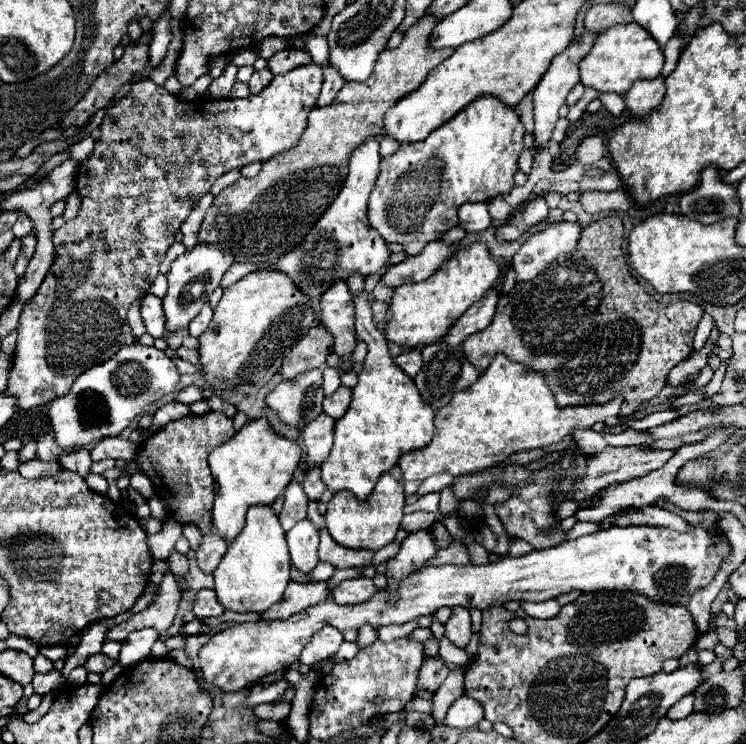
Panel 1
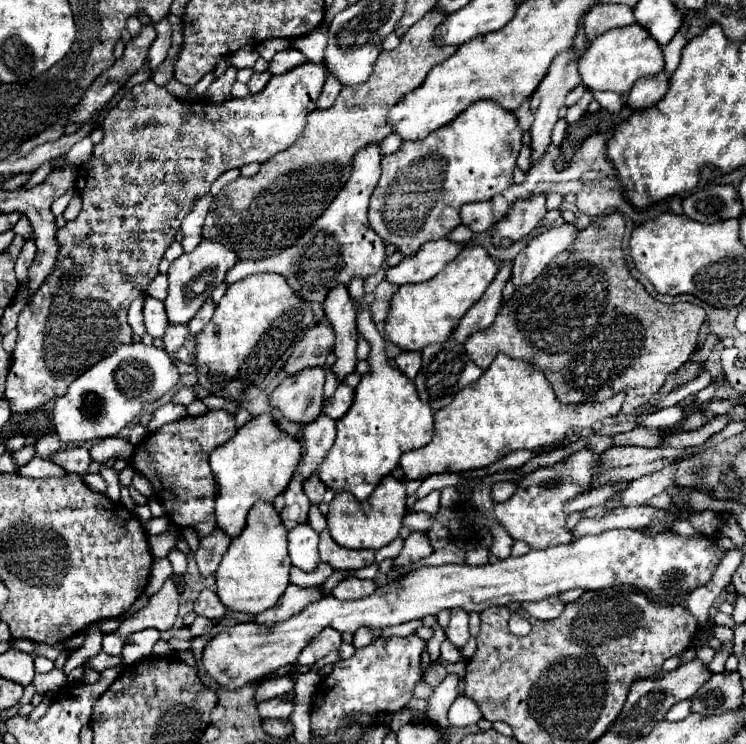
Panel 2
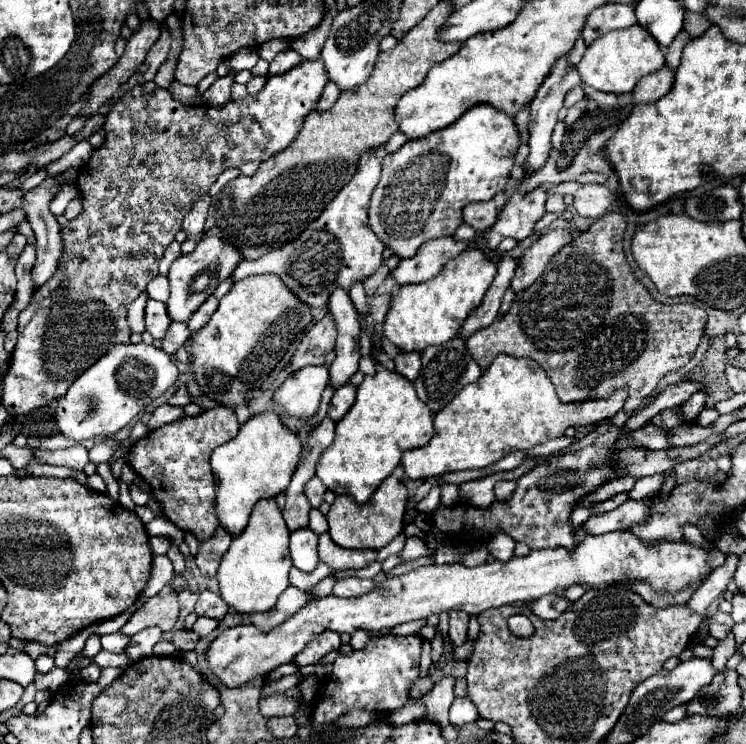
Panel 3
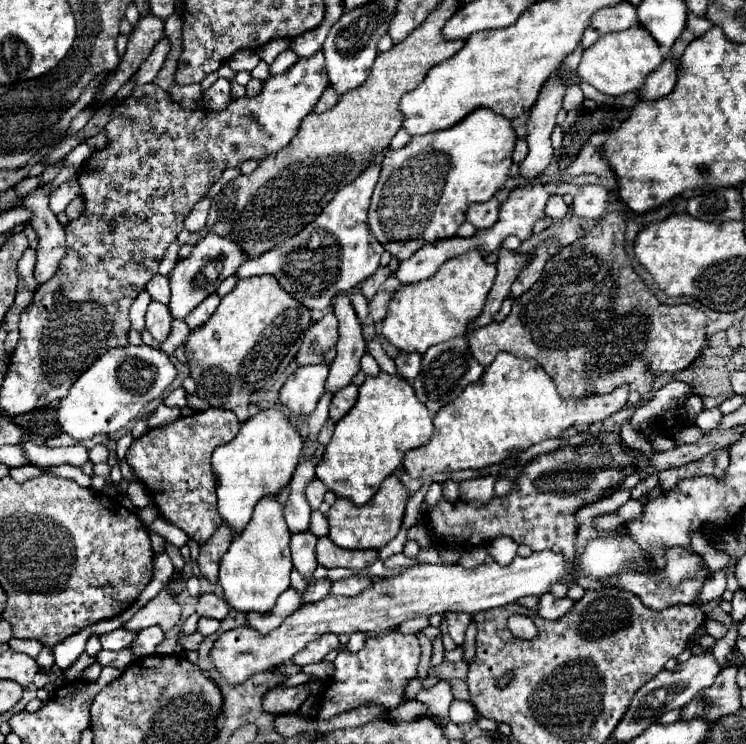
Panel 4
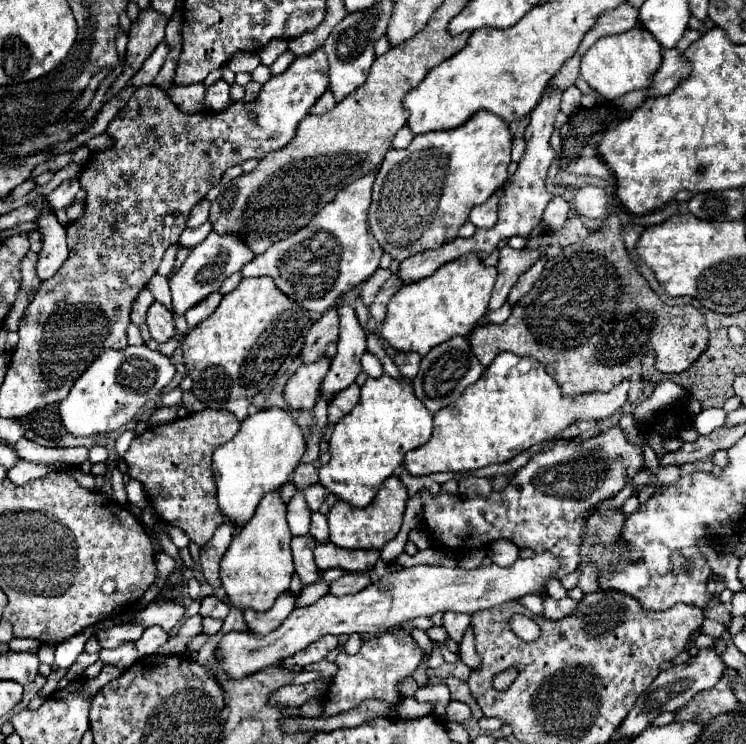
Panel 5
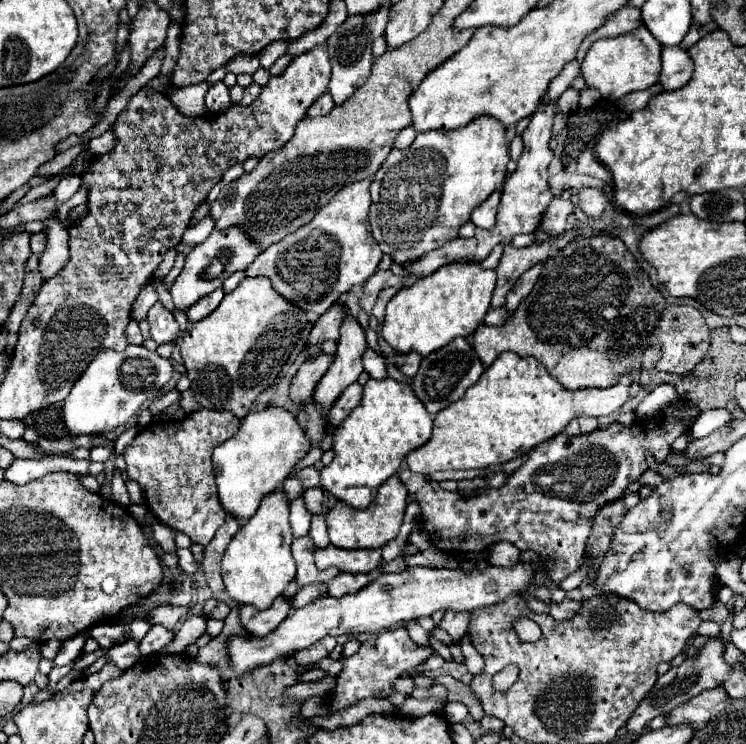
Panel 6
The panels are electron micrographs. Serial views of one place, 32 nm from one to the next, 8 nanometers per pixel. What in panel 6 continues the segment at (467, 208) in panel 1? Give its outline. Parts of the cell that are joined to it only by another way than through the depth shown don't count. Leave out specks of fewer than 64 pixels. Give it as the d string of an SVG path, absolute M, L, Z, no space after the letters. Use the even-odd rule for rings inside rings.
M494 192L488 200L484 200L484 204L476 206L472 210L470 220L478 226L478 228L492 228L496 224L496 210L498 210L498 202L500 202L500 192Z

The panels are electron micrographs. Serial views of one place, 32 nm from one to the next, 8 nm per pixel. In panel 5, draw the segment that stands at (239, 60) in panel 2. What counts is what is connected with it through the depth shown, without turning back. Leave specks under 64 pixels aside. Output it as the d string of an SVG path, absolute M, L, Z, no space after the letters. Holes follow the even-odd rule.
M238 52L233 55L226 66L235 74L240 72L252 72L256 68L256 64L260 64L260 58L252 52Z

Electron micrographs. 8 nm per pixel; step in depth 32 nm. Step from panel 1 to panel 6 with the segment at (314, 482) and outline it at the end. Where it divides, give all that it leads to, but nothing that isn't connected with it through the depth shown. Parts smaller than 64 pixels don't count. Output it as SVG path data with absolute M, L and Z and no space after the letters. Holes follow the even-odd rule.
M316 486L316 488L308 488L308 490L304 490L304 502L306 502L308 512L312 512L312 514L322 514L324 488Z

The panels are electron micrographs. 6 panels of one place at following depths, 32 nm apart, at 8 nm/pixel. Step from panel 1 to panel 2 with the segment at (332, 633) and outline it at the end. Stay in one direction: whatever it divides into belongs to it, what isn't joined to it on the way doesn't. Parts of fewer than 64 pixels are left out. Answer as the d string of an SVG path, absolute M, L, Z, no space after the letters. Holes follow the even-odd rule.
M324 628L318 636L314 636L314 640L300 652L298 656L298 664L308 664L312 666L314 662L318 662L320 658L328 656L330 652L338 652L342 644L342 634L336 632L334 628Z

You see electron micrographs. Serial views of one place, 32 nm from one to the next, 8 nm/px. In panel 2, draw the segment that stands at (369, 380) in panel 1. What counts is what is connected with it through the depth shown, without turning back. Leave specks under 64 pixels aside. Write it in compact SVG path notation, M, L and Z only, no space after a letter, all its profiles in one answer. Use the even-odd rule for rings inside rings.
M362 300L356 304L356 310L358 334L370 344L370 370L362 374L360 384L354 390L354 402L350 410L342 416L342 420L336 422L336 442L324 462L318 466L318 476L332 492L346 490L352 492L356 500L366 500L380 478L398 466L398 452L422 448L432 440L434 412L420 400L414 382L386 356L386 342L372 322L370 304Z

